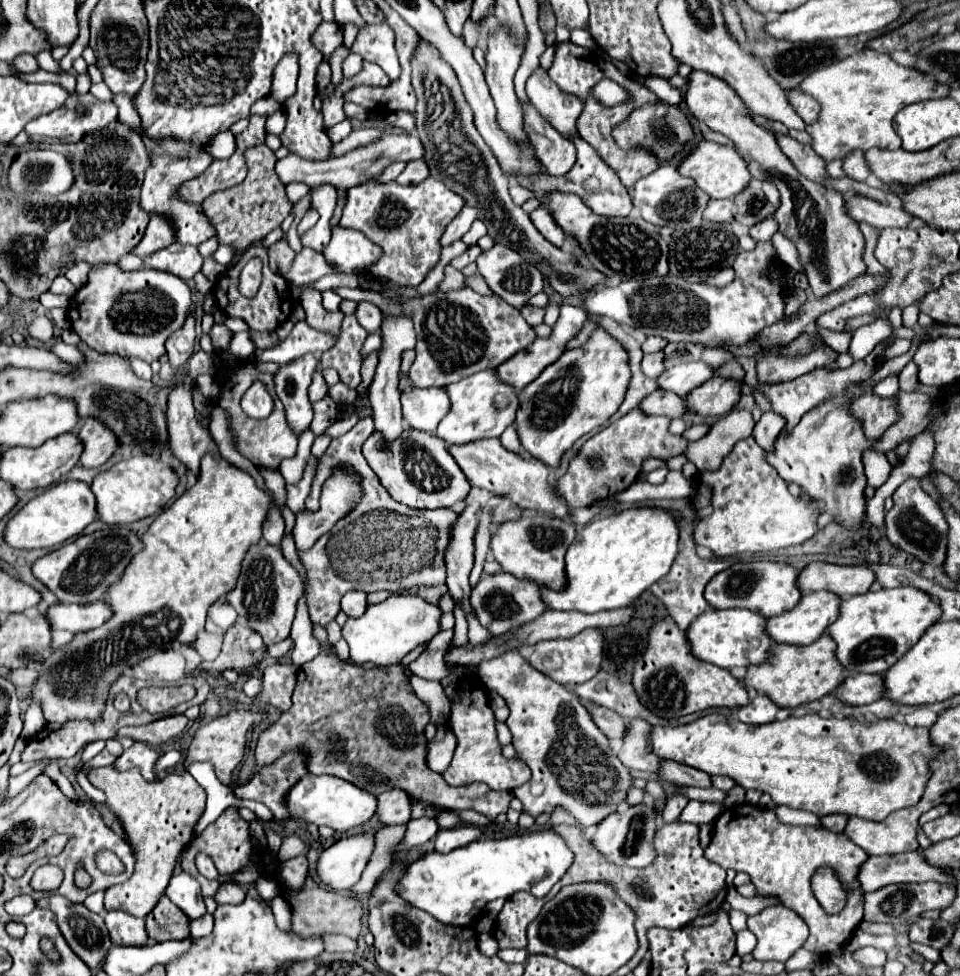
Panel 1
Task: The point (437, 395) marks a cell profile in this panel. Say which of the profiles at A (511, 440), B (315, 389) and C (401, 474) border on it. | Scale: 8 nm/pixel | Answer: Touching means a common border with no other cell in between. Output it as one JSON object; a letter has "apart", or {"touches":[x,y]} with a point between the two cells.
{"A":"apart","B":"apart","C":{"touches":[420,431]}}

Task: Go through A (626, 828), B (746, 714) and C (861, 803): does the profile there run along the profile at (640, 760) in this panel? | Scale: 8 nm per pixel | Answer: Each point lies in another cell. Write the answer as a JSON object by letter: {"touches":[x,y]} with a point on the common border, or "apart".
{"A":"apart","B":"apart","C":{"touches":[651,747]}}

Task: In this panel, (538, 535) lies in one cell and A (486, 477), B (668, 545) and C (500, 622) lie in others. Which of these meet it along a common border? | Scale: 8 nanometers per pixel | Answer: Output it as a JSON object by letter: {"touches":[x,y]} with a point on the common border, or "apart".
{"A":{"touches":[546,515]},"B":{"touches":[563,570]},"C":{"touches":[523,577]}}

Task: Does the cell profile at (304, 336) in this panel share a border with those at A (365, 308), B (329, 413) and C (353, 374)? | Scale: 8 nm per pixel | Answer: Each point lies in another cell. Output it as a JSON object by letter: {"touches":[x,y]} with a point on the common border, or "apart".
{"A":"apart","B":"apart","C":{"touches":[329,348]}}

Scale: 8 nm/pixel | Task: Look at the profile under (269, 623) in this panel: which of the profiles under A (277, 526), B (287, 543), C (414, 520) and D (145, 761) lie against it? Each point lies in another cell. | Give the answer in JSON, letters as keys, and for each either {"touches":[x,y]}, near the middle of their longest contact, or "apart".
{"A":{"touches":[269,542]},"B":{"touches":[290,562]},"C":{"touches":[304,586]},"D":"apart"}

